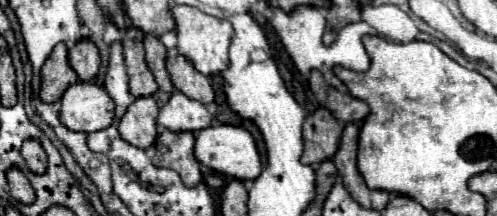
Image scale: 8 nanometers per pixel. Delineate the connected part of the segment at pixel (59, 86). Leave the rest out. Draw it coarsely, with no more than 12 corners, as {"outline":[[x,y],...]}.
{"outline":[[66,42],[42,66],[44,102],[58,102],[78,82]]}

